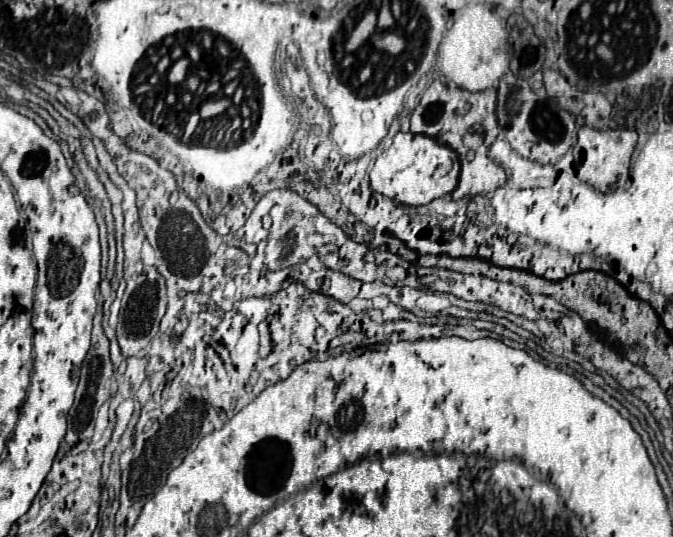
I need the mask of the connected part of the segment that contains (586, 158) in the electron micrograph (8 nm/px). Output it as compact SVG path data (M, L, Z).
M582 127L578 131L578 141L574 145L574 165L576 173L582 181L590 183L594 189L606 193L610 189L616 189L624 185L628 179L628 167L630 167L630 157L636 147L636 133L634 131L598 131L592 127Z

